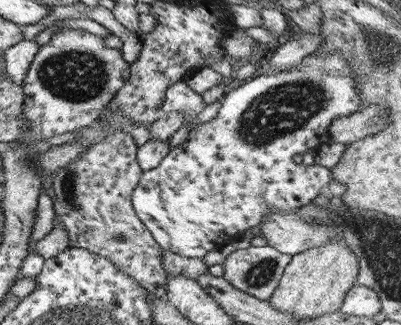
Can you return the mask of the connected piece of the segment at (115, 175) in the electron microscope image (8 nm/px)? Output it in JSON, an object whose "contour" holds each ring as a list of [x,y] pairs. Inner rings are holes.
{"contour":[[[114,131],[60,169],[52,183],[56,194],[53,226],[68,232],[70,247],[84,248],[107,258],[150,294],[165,298],[169,280],[162,263],[165,250],[138,218],[132,204],[134,189],[143,175],[136,160],[137,150],[132,135]]]}

